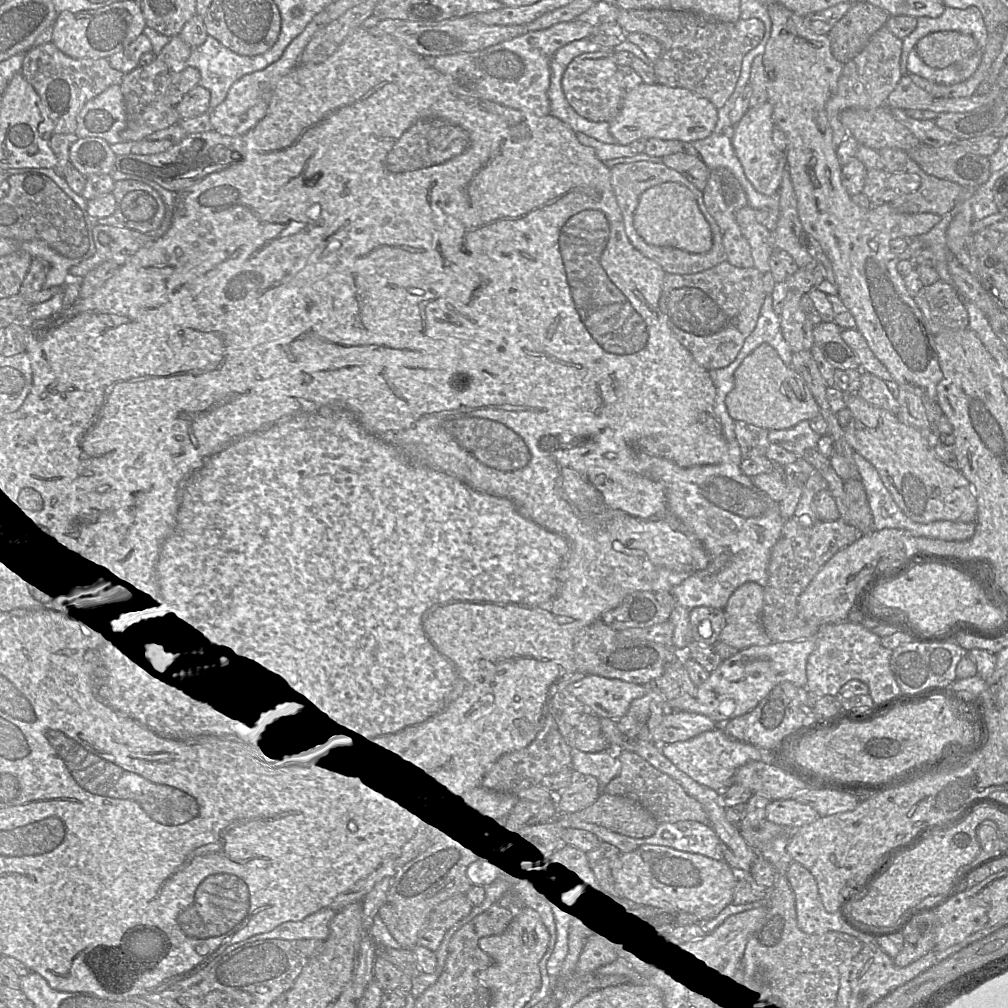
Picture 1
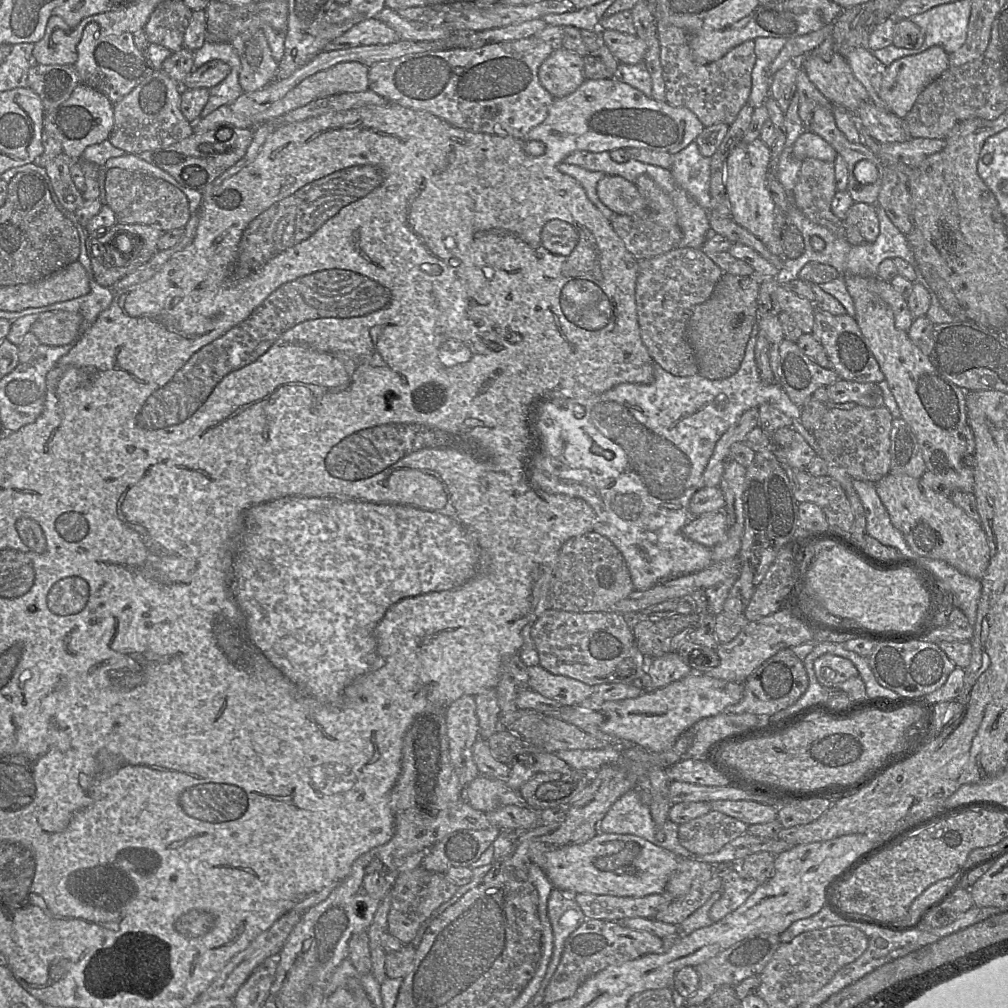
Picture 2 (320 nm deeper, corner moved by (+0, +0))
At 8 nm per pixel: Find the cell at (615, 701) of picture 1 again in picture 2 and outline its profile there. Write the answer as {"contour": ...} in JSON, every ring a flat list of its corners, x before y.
{"contour":[[540,665,527,667,529,689,555,700,561,706,578,706,593,692,593,686,579,680,555,675]]}

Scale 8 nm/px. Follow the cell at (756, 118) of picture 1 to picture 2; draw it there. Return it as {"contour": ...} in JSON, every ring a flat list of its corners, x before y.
{"contour":[[760,138,750,143,741,141,730,153,725,172,725,186,733,220,755,235,763,244,773,235,777,206,767,188,770,170,770,147]]}

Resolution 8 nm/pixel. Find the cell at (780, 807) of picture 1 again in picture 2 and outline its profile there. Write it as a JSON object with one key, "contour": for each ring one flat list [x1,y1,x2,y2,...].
{"contour":[[716,800,710,802,711,810,736,818,747,826,777,819,777,807,750,800]]}

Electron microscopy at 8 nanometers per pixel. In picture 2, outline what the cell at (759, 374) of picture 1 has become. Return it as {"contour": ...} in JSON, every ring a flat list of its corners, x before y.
{"contour":[[889,473,875,487,892,525,902,533,913,552,944,561,971,578,983,578,990,562,990,548,980,522,969,517,950,497,927,487,921,478]]}

